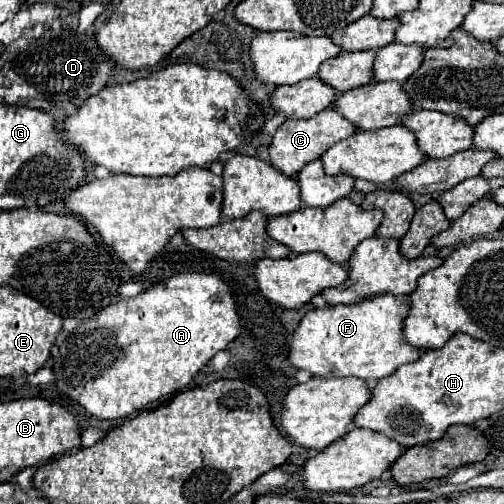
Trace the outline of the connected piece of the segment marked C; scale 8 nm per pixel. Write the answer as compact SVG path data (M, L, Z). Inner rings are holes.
M326 108L308 120L286 120L278 128L278 132L274 134L274 138L268 146L270 164L286 176L296 176L302 170L302 166L306 166L312 160L318 160L332 144L352 136L354 132L356 132L356 128L344 116L340 116L334 108Z

